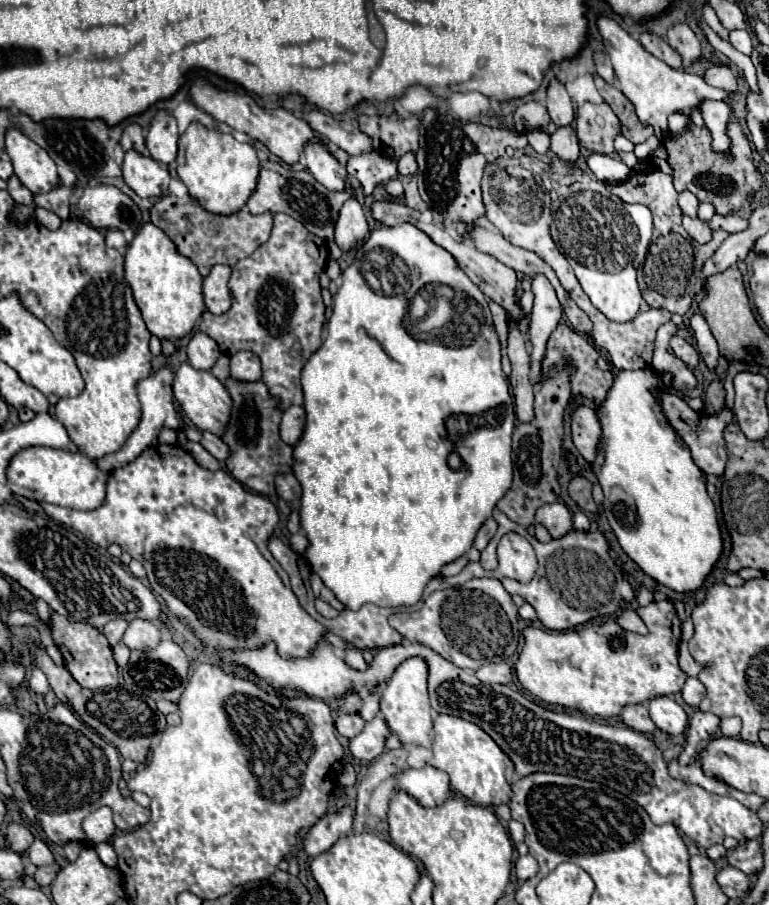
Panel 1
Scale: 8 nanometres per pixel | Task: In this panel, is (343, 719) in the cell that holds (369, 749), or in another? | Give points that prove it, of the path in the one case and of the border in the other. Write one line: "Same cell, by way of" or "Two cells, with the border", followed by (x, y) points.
Two cells, with the border (350, 739), (360, 734), (360, 732), (362, 732), (367, 723)

